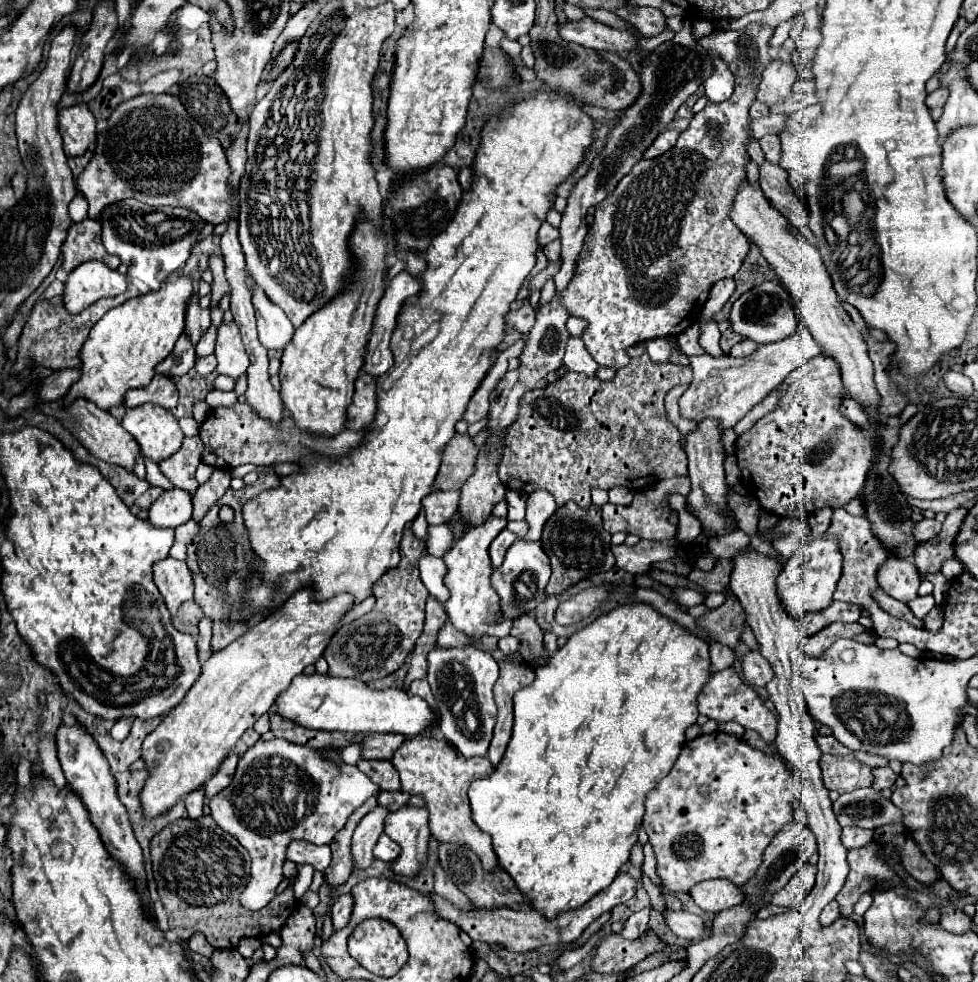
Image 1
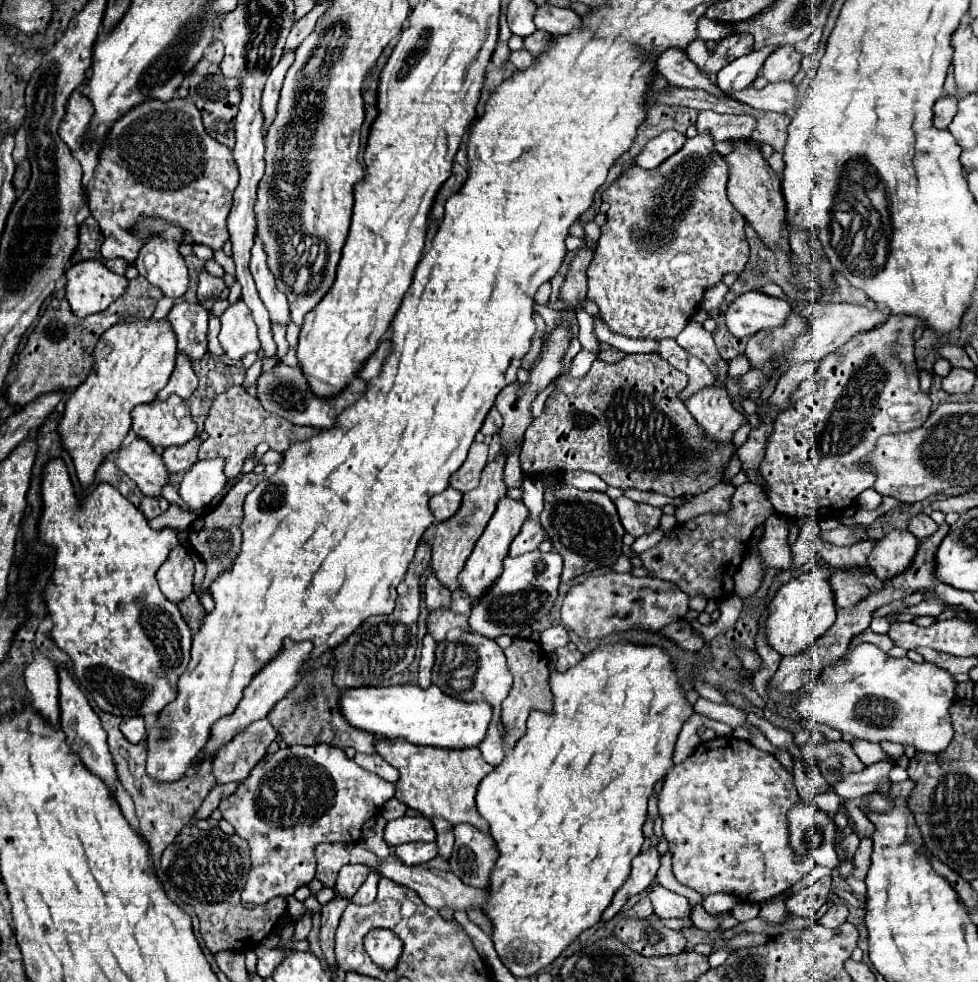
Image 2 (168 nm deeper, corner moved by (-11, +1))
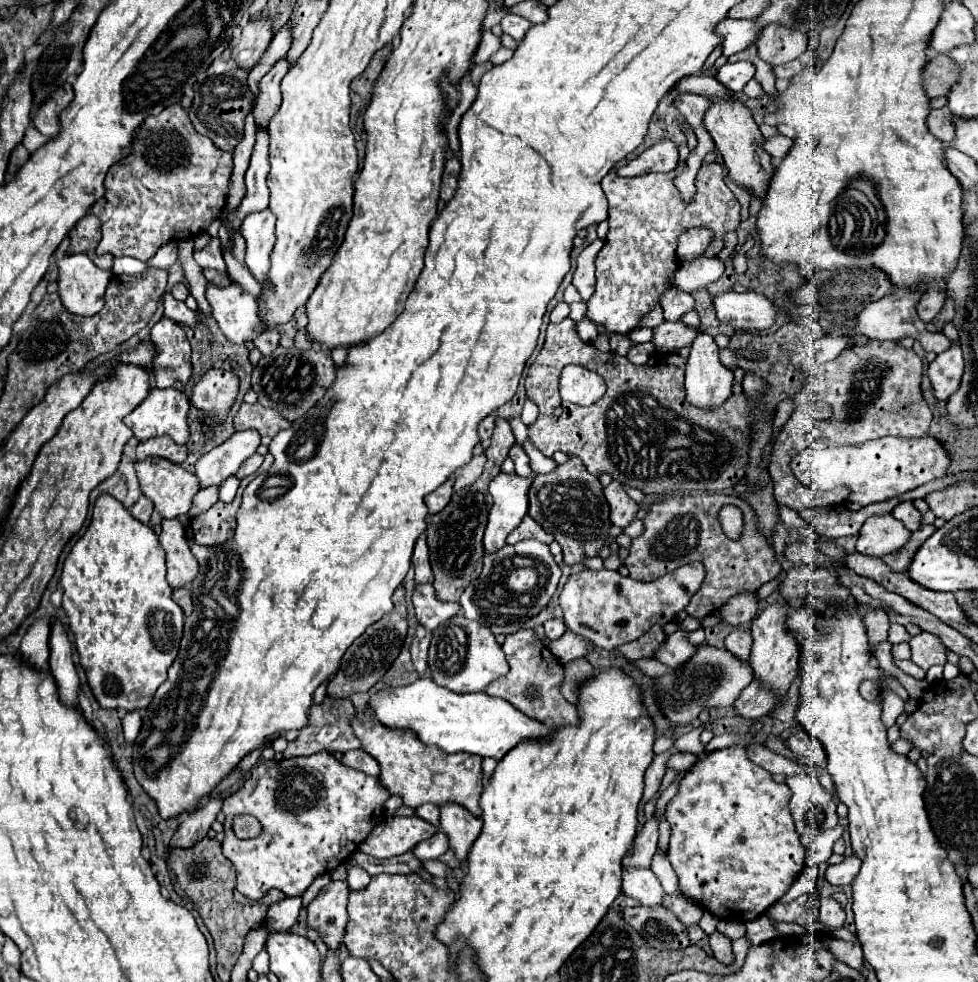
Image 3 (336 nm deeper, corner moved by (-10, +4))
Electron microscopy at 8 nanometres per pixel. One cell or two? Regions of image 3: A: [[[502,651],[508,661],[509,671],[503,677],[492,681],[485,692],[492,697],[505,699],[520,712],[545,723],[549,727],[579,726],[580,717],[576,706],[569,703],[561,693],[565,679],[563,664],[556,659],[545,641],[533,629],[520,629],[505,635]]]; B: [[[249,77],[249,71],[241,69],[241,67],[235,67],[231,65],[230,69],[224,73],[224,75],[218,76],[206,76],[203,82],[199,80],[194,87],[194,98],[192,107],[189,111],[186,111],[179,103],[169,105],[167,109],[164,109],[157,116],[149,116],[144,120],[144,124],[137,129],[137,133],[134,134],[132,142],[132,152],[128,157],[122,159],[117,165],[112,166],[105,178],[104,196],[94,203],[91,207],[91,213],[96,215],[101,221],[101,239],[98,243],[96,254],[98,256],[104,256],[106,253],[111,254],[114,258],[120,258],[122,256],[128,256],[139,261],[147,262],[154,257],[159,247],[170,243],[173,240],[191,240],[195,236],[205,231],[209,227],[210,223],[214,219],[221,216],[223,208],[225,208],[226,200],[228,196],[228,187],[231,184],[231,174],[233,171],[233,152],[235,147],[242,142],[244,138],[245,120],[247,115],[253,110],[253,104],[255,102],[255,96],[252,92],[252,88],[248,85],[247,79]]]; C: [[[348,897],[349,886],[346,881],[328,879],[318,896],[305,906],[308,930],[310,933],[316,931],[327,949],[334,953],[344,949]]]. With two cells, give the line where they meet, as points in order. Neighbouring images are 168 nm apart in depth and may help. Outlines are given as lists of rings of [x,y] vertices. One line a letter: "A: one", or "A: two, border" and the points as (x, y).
A: one
B: two, border (188, 111), (187, 115), (191, 125), (198, 132), (206, 136), (218, 148), (232, 152)
C: one

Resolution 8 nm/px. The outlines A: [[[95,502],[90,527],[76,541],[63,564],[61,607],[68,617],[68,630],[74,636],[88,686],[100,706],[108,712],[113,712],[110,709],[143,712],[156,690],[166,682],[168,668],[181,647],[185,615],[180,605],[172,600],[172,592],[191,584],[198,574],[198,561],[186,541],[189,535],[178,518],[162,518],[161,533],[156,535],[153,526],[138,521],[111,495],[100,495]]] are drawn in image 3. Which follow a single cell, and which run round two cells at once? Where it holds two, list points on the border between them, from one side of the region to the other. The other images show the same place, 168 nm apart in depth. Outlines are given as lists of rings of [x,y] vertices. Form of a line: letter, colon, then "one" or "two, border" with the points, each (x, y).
A: two, border (159, 535), (158, 539), (163, 548), (166, 566), (165, 580), (172, 590)

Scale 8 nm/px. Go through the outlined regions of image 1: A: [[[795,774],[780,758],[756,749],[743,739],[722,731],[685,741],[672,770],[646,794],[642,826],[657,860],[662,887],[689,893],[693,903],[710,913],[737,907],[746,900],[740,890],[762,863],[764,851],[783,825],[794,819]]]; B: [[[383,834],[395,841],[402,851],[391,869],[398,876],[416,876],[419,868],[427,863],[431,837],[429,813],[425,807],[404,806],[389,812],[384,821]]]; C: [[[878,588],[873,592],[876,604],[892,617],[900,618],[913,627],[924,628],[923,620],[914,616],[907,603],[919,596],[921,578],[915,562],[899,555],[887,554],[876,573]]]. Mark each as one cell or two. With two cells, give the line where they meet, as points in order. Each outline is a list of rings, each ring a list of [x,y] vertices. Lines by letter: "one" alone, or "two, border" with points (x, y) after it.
A: two, border (739, 888), (727, 879), (713, 878), (698, 882), (689, 892)
B: one
C: two, border (879, 585), (888, 594), (906, 604)

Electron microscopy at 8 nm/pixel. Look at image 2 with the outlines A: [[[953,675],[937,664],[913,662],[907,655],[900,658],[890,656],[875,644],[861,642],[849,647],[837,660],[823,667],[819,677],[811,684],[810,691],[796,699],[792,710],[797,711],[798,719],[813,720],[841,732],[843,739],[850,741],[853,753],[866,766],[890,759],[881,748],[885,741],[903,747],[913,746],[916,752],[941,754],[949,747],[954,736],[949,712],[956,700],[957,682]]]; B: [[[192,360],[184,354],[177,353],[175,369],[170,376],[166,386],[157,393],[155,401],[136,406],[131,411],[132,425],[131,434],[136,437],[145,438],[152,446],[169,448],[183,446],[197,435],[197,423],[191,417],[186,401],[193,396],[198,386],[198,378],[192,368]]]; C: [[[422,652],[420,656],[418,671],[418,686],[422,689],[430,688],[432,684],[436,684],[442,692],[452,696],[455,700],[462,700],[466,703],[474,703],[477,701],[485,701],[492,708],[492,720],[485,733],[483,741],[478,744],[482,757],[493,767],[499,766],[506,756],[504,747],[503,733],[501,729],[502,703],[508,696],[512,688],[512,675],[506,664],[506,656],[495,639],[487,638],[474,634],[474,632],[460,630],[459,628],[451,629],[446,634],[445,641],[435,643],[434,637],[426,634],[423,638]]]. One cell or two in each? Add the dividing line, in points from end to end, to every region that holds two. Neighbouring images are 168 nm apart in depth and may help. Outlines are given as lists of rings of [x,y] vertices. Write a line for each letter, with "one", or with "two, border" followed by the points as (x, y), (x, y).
A: two, border (849, 740), (852, 738), (862, 738), (880, 745)
B: two, border (155, 399), (165, 399), (171, 393), (176, 393), (185, 401)
C: two, border (436, 643), (434, 661), (431, 668), (432, 683)

